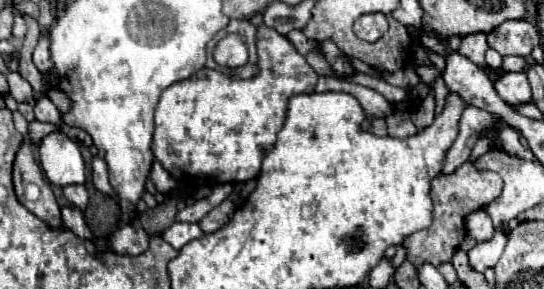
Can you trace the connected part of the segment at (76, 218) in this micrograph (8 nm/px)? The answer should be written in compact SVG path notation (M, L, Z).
M62 208L62 220L82 240L94 240L92 232L88 230L88 226L86 226L86 222L84 222L84 218L82 218L82 214L78 210L74 210L74 208Z

